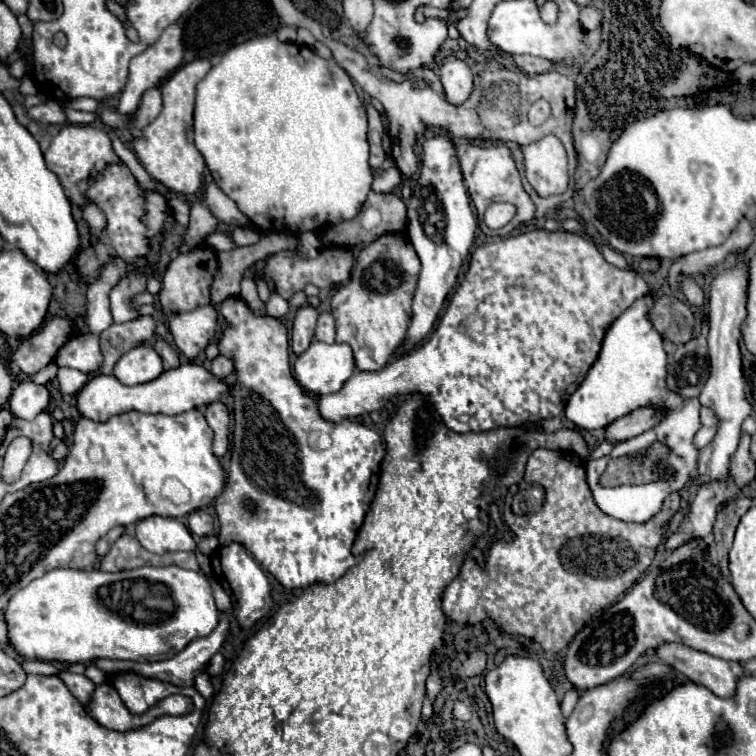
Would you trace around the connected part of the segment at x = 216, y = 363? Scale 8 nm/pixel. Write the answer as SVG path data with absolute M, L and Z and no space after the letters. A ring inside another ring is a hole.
M218 356L218 358L212 360L212 364L210 364L210 372L212 372L216 378L220 378L220 380L224 380L228 374L232 374L232 370L234 370L232 360L228 360L226 356Z

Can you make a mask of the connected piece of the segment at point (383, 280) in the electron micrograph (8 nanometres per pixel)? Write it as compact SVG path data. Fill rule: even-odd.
M384 234L356 258L356 268L346 286L332 298L332 316L336 320L336 342L344 342L354 352L358 370L380 370L404 342L408 322L412 320L412 298L418 282L420 260L406 234Z

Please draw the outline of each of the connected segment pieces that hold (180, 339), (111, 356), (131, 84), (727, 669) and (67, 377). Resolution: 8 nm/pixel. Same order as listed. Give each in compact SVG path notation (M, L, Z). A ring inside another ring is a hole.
M198 306L192 312L176 314L170 320L170 332L180 352L194 360L216 334L216 310L214 306Z
M140 316L138 320L132 320L128 324L112 324L100 334L102 354L104 354L104 374L112 374L114 362L126 354L128 350L144 344L144 340L150 340L154 334L156 322L152 316Z
M172 24L172 26L168 26L162 32L162 36L148 50L144 50L136 58L132 58L132 62L130 62L130 76L128 76L128 82L126 82L126 86L122 90L118 112L124 112L126 116L134 116L136 110L140 108L140 98L144 96L144 92L148 88L152 88L152 86L158 86L160 78L166 78L170 72L174 72L176 68L183 64L184 51L182 30L176 24Z
M662 644L656 652L662 662L670 664L680 676L706 686L720 698L732 698L740 678L744 676L744 670L738 662L714 658L684 644Z
M60 368L58 382L60 382L62 394L76 394L88 382L88 376L84 372L78 372L72 368Z

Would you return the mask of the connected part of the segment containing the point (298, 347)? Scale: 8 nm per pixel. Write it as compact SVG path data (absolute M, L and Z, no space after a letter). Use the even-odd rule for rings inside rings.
M302 306L296 314L294 320L294 328L292 328L292 350L294 354L302 354L314 336L314 328L316 328L316 320L318 320L318 310L312 306Z

